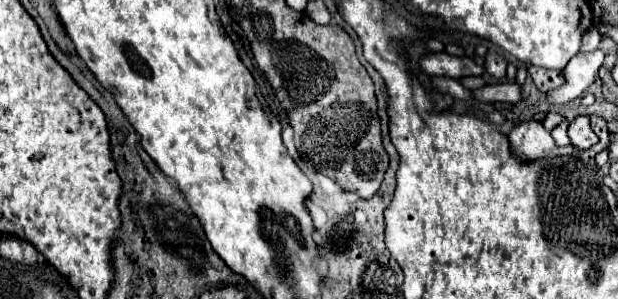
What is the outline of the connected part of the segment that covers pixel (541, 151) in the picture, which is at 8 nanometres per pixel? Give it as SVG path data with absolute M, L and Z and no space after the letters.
M525 121L511 129L509 133L511 149L523 161L537 157L553 157L553 155L571 155L573 147L557 147L551 133L543 127L541 121Z

